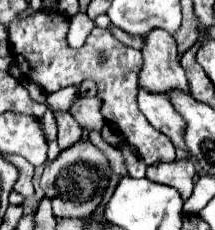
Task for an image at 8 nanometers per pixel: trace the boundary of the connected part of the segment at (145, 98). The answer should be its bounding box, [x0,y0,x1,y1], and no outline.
[139,88,189,152]

